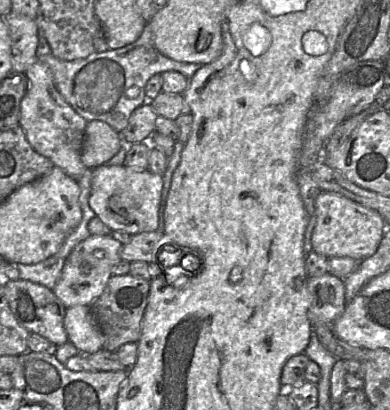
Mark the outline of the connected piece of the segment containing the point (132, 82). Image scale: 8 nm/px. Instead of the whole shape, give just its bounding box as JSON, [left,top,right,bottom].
[38,23,203,133]

